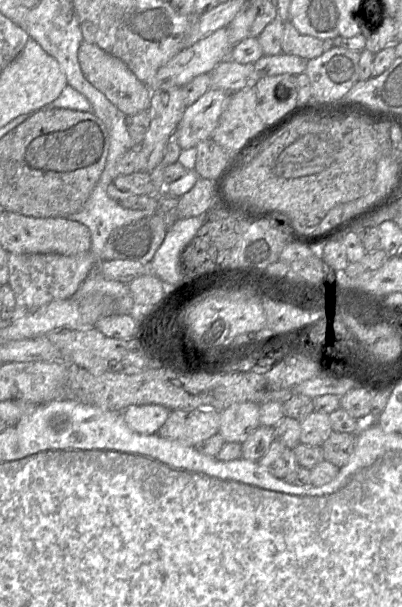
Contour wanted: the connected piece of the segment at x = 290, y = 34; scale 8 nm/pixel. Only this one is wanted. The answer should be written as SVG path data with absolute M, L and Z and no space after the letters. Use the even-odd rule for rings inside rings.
M290 20L283 23L282 53L296 55L306 60L319 57L324 53L323 41L299 33Z

